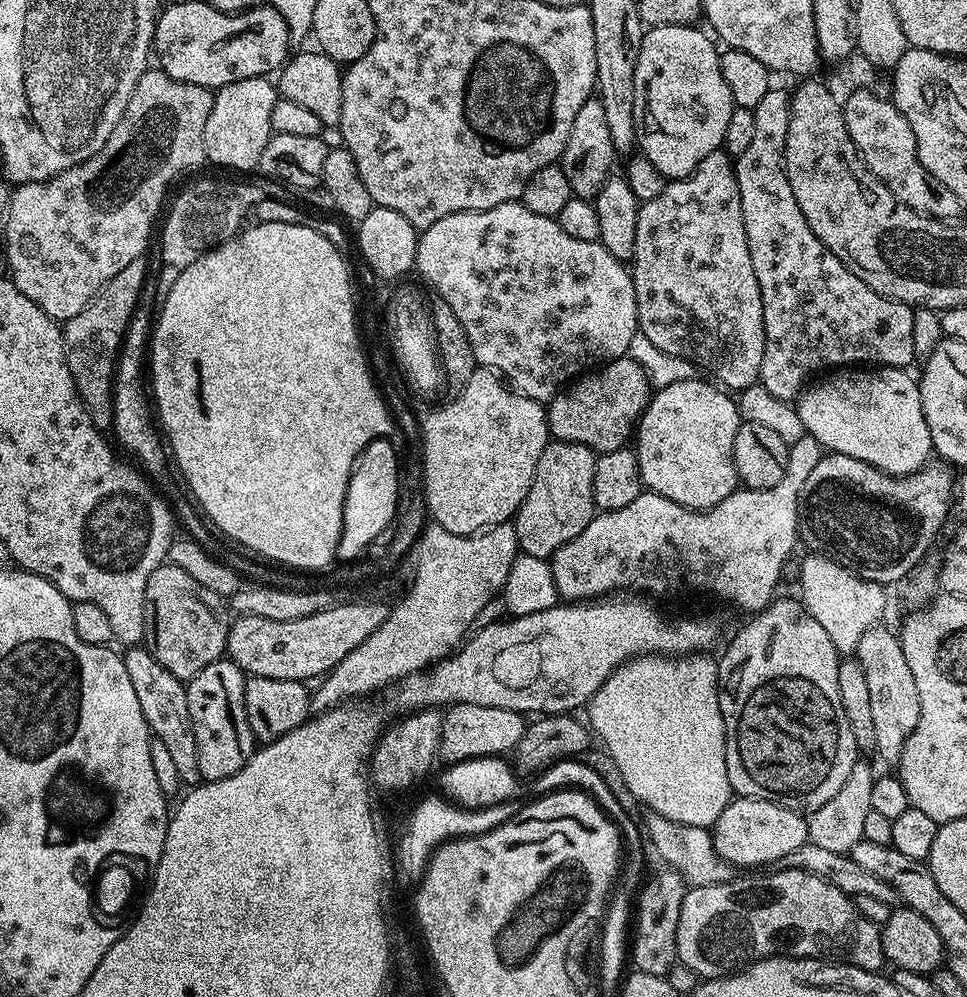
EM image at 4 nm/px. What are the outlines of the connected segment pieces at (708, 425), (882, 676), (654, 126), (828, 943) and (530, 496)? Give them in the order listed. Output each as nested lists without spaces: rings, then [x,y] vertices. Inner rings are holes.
[[[700,379],[674,382],[674,386],[661,388],[653,395],[636,425],[634,451],[640,466],[640,483],[645,489],[662,494],[662,498],[670,498],[670,502],[678,502],[678,506],[707,510],[737,491],[732,451],[742,421],[735,399],[724,388]]]
[[[877,626],[866,630],[856,647],[854,658],[862,666],[862,674],[866,674],[866,686],[870,689],[870,710],[874,714],[874,738],[876,752],[886,763],[895,765],[900,758],[904,744],[920,721],[920,703],[918,702],[918,686],[914,686],[914,674],[910,674],[910,662],[906,662],[906,654],[900,645],[900,637],[895,631]]]
[[[658,24],[649,27],[640,39],[634,70],[636,142],[639,151],[650,158],[650,162],[654,162],[668,180],[689,176],[706,154],[721,151],[726,125],[734,107],[730,86],[726,86],[726,78],[722,78],[720,52],[713,37],[704,32],[686,24]]]
[[[780,868],[769,880],[739,880],[739,878],[733,878],[714,886],[689,887],[684,893],[682,910],[678,914],[676,954],[681,961],[690,962],[691,968],[700,978],[731,976],[747,968],[749,964],[755,964],[758,960],[769,960],[771,956],[798,956],[805,960],[827,960],[849,964],[867,972],[880,972],[886,964],[880,942],[880,931],[881,929],[874,922],[867,920],[858,911],[855,899],[842,894],[842,890],[838,890],[838,886],[830,886],[830,882],[822,882],[822,878],[814,878],[814,874],[803,872],[800,868]]]
[[[553,439],[538,458],[536,473],[522,506],[514,517],[519,551],[548,560],[566,542],[578,538],[598,509],[594,502],[594,466],[597,453],[585,444]]]

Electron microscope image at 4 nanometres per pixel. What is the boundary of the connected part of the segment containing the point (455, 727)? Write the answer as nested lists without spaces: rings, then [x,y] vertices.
[[[454,704],[442,716],[439,755],[443,759],[445,756],[448,762],[477,760],[483,756],[503,757],[516,749],[525,727],[525,717],[514,710],[502,710],[498,706]]]

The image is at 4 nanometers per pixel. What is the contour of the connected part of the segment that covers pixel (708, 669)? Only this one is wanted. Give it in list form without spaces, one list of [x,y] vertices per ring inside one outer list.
[[[645,654],[633,656],[631,660],[625,660],[619,668],[612,671],[610,678],[606,678],[606,682],[602,682],[602,686],[592,695],[592,699],[586,705],[586,713],[588,712],[586,720],[591,731],[595,733],[598,740],[601,740],[599,743],[605,752],[608,752],[609,756],[614,758],[614,762],[618,764],[618,768],[621,770],[631,793],[634,794],[634,798],[645,809],[648,807],[649,813],[666,818],[670,822],[707,829],[711,829],[712,825],[715,824],[716,819],[720,817],[722,810],[733,795],[732,787],[728,781],[728,771],[726,770],[726,738],[724,737],[724,719],[718,702],[720,683],[718,682],[716,666],[717,661],[713,657],[711,660],[708,654],[685,654],[683,656]]]

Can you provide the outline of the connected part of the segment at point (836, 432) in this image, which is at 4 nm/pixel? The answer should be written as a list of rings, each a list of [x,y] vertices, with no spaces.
[[[860,366],[855,370],[836,370],[820,378],[825,380],[809,383],[794,404],[796,413],[802,418],[805,433],[814,437],[829,453],[858,458],[891,476],[909,476],[911,472],[925,467],[934,452],[932,435],[930,426],[926,426],[917,377],[910,373],[902,368]]]

